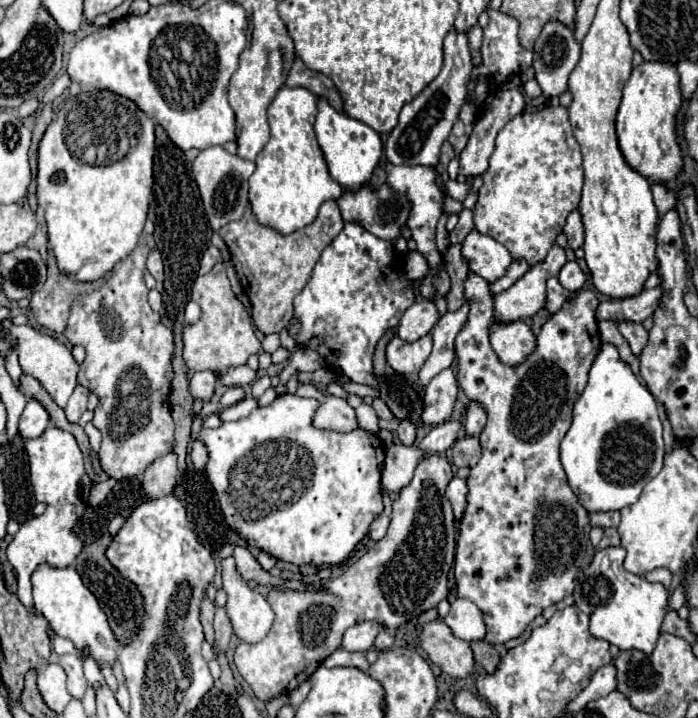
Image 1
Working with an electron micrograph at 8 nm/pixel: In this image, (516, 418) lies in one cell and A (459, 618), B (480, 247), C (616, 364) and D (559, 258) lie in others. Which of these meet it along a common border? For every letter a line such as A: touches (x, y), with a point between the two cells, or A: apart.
A: touches (479, 610)
B: touches (480, 276)
C: touches (567, 431)
D: touches (493, 308)

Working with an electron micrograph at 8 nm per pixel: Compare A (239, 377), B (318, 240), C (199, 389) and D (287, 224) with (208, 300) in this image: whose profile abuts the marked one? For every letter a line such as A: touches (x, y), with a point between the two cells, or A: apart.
A: touches (231, 367)
B: touches (253, 325)
C: touches (204, 370)
D: apart

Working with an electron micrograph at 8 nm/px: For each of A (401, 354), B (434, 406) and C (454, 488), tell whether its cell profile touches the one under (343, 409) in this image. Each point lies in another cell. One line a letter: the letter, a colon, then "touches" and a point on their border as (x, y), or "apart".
A: apart
B: apart
C: apart

